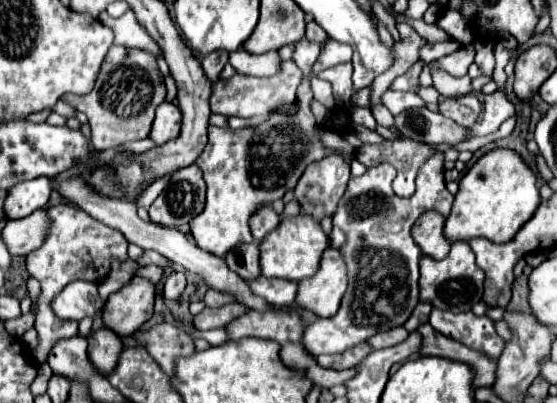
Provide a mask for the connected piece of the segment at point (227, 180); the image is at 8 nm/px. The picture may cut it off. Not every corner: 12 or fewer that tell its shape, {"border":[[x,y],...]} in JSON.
{"border":[[310,111],[248,129],[208,127],[208,185],[190,221],[224,257],[250,243],[250,215],[294,189],[326,149]]}

